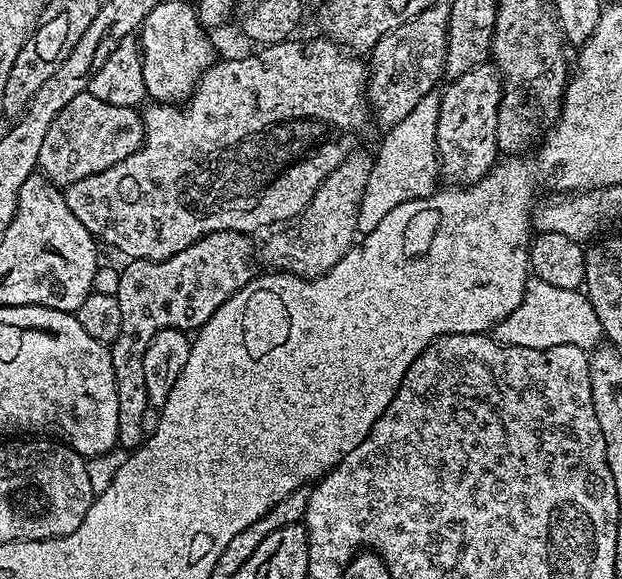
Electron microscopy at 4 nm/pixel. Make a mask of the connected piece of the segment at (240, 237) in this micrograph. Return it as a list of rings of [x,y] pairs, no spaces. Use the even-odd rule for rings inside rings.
[[[220,230],[203,236],[167,260],[152,262],[135,258],[120,267],[116,295],[123,321],[119,323],[119,336],[115,336],[109,355],[115,372],[115,392],[119,396],[117,440],[125,450],[136,450],[146,439],[142,419],[143,412],[150,406],[147,383],[143,380],[143,352],[147,352],[147,344],[151,344],[155,332],[167,328],[186,332],[200,330],[204,322],[215,316],[219,304],[252,282],[259,267],[253,241],[250,235]]]

